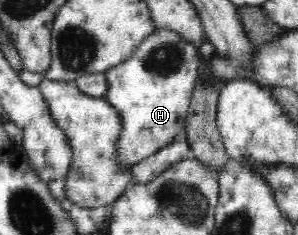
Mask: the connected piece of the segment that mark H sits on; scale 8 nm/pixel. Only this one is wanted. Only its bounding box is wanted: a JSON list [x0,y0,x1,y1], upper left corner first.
[104,29,203,168]

